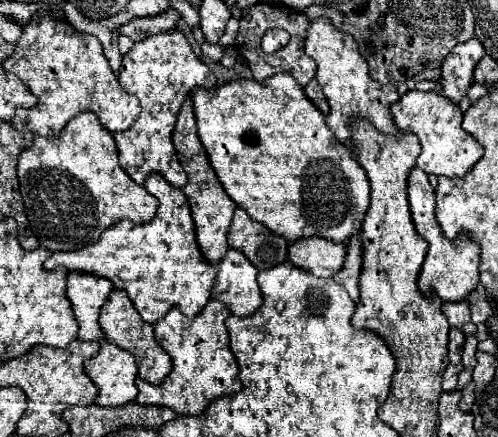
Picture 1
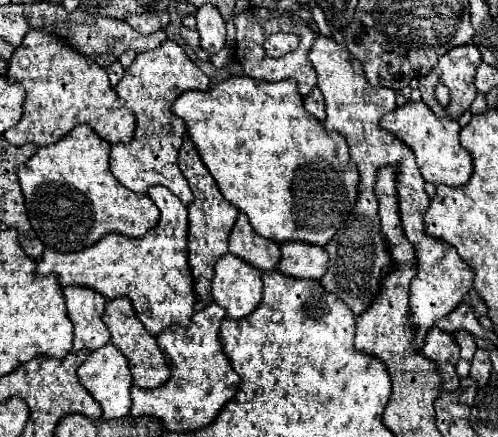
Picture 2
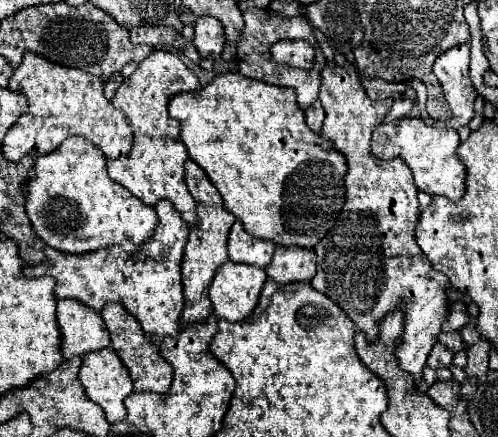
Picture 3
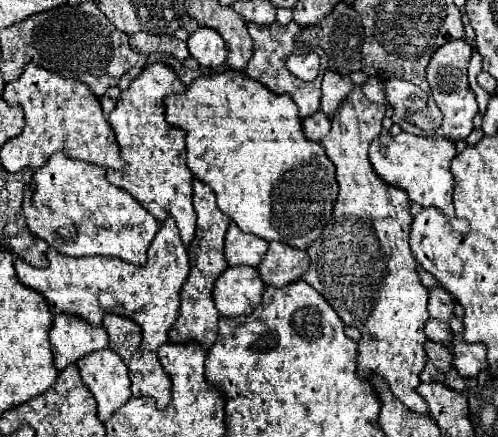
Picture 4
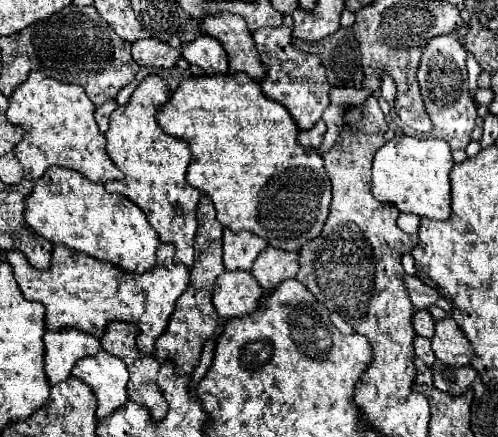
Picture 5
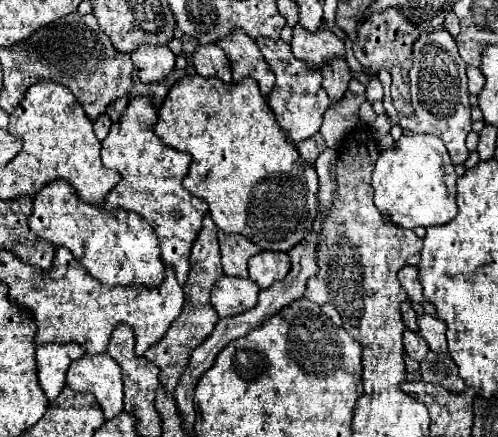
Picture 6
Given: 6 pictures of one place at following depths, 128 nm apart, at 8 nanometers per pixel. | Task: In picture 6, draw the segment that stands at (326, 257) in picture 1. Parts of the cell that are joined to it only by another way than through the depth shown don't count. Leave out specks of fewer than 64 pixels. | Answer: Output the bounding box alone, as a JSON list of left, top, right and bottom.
[248,252,290,290]

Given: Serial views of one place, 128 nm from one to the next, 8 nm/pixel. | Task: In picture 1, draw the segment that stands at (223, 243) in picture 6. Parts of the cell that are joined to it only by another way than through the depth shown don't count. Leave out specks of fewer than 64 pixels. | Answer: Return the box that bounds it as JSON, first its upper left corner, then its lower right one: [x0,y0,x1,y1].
[228,208,288,270]

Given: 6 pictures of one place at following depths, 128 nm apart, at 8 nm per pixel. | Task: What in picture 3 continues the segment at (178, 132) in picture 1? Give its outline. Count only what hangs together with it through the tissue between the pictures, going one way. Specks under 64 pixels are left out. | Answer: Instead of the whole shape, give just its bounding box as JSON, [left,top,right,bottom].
[180,160,234,330]

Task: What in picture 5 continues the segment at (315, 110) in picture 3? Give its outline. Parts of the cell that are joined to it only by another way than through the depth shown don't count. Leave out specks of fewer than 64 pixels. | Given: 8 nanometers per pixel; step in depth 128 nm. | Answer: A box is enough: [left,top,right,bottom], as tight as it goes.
[298,120,326,148]

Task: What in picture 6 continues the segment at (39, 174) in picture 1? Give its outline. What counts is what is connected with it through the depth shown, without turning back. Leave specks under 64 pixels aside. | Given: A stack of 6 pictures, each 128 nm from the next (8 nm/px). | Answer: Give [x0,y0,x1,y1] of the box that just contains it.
[30,180,164,286]

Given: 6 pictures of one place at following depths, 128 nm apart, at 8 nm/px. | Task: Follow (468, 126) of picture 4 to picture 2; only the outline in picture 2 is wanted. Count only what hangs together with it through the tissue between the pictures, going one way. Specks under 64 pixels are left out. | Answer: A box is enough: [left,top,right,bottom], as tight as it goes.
[418,44,482,120]

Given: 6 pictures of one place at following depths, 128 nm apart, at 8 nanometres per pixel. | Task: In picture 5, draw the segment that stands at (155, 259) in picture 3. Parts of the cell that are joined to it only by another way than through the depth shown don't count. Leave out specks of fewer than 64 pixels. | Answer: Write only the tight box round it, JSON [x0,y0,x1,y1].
[6,244,188,354]

